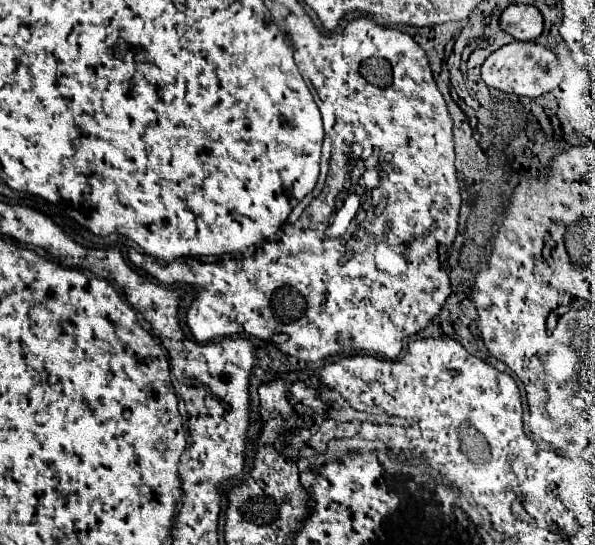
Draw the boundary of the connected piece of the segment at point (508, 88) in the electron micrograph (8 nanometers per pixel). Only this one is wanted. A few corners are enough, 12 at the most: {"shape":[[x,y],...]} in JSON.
{"shape":[[513,40],[483,62],[485,84],[537,98],[561,82],[557,56]]}

